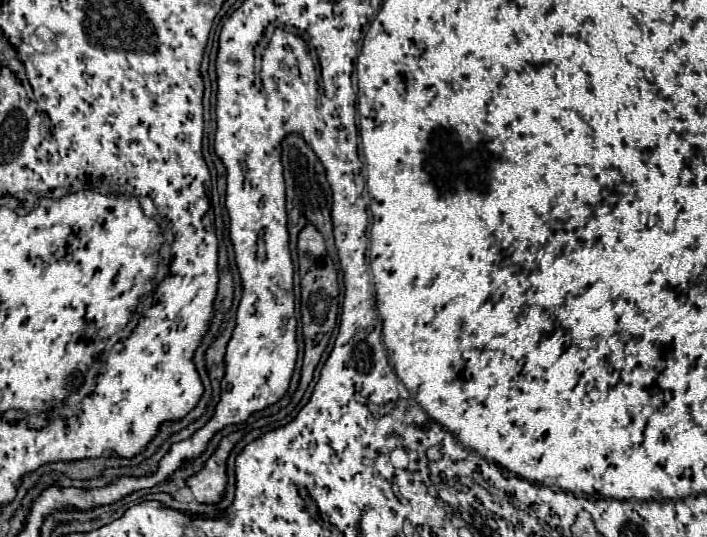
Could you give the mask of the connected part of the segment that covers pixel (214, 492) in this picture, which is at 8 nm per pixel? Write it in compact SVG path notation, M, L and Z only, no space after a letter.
M234 433L222 437L214 455L202 465L202 469L186 479L186 485L192 489L198 503L218 503L226 487L226 459L234 447Z

